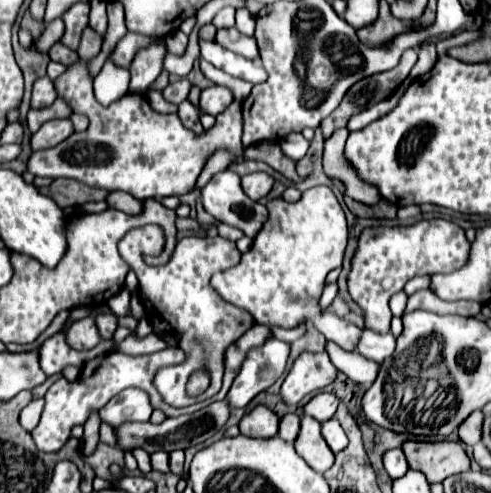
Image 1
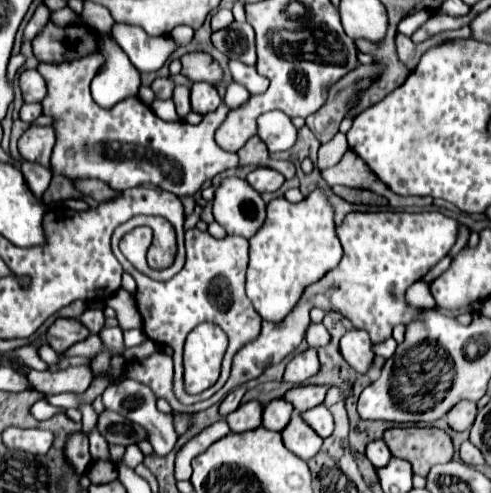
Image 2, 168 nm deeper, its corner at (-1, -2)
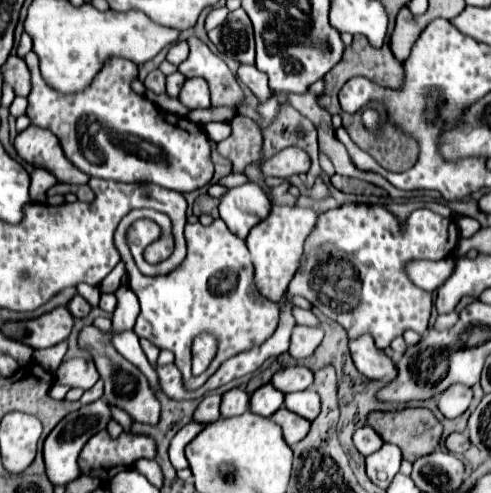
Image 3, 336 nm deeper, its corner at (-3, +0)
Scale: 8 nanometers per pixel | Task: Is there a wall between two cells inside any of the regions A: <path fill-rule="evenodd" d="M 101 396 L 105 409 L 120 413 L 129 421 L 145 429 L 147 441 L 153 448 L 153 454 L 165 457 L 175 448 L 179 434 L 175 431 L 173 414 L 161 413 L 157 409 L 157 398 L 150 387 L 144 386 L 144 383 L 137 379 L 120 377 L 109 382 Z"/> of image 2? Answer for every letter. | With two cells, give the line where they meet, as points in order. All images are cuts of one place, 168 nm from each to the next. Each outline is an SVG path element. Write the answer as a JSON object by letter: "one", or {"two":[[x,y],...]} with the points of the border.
{"A":"one"}

